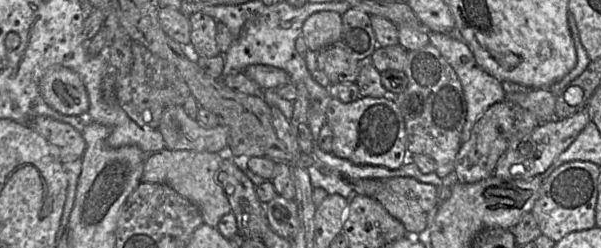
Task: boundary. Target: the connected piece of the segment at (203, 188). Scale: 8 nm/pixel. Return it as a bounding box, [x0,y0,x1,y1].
[141,149,231,227]

